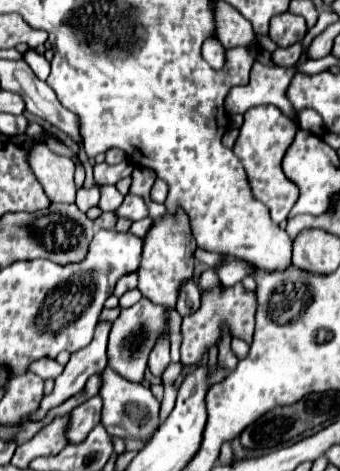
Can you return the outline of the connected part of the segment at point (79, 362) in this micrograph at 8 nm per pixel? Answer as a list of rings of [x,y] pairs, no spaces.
[[[100,320],[98,328],[94,332],[94,340],[74,352],[70,356],[70,362],[66,364],[64,372],[56,378],[56,386],[54,392],[50,396],[44,396],[42,400],[42,408],[30,416],[30,420],[38,420],[38,416],[46,416],[46,412],[58,404],[62,404],[64,400],[68,400],[70,396],[82,392],[86,380],[92,374],[102,372],[102,368],[106,368],[106,344],[108,344],[108,334],[110,334],[112,322],[108,320]]]

